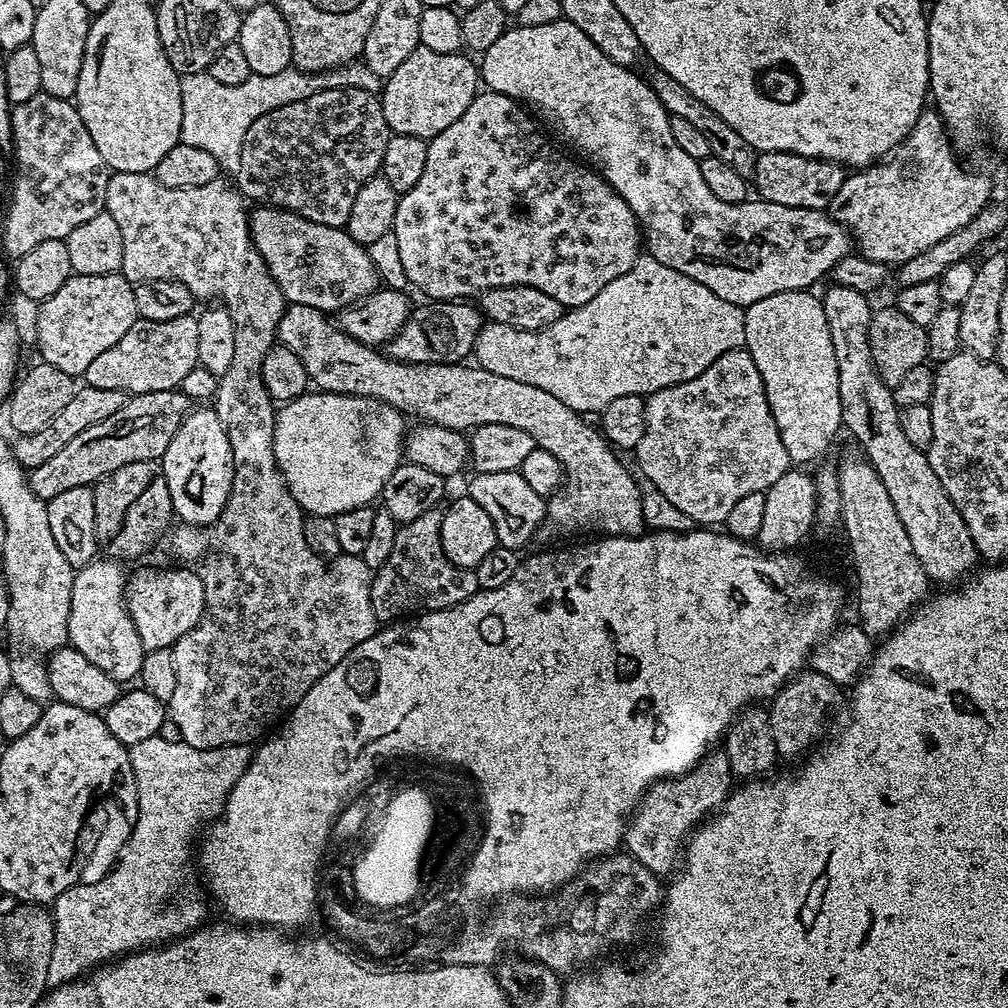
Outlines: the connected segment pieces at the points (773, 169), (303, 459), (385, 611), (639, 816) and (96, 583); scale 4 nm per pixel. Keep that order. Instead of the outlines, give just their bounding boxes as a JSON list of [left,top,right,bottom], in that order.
[[752,152,845,210],[274,390,406,517],[372,506,482,622],[623,750,733,878],[68,558,145,682]]

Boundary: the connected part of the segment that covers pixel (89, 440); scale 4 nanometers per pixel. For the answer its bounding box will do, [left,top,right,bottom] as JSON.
[27,389,192,502]

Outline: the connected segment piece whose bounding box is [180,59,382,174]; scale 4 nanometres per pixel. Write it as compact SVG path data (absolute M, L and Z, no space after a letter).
M363 59L351 60L348 64L332 68L328 72L303 72L302 69L293 66L281 70L279 74L253 75L246 78L246 82L238 82L238 86L226 86L223 82L210 78L208 71L181 76L180 143L198 146L198 150L206 150L221 170L235 174L246 130L250 130L251 124L262 118L262 114L270 114L270 110L278 110L278 106L290 106L290 102L302 102L302 98L310 98L310 94L339 88L357 88L379 93L382 88L382 77L374 74L374 70L370 70L370 66L366 66Z

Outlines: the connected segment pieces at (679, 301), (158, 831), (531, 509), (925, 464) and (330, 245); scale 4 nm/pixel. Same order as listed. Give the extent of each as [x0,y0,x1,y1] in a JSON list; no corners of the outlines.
[[474,254,746,414],[49,736,253,985],[466,470,546,548],[822,284,978,586],[248,208,382,314]]

